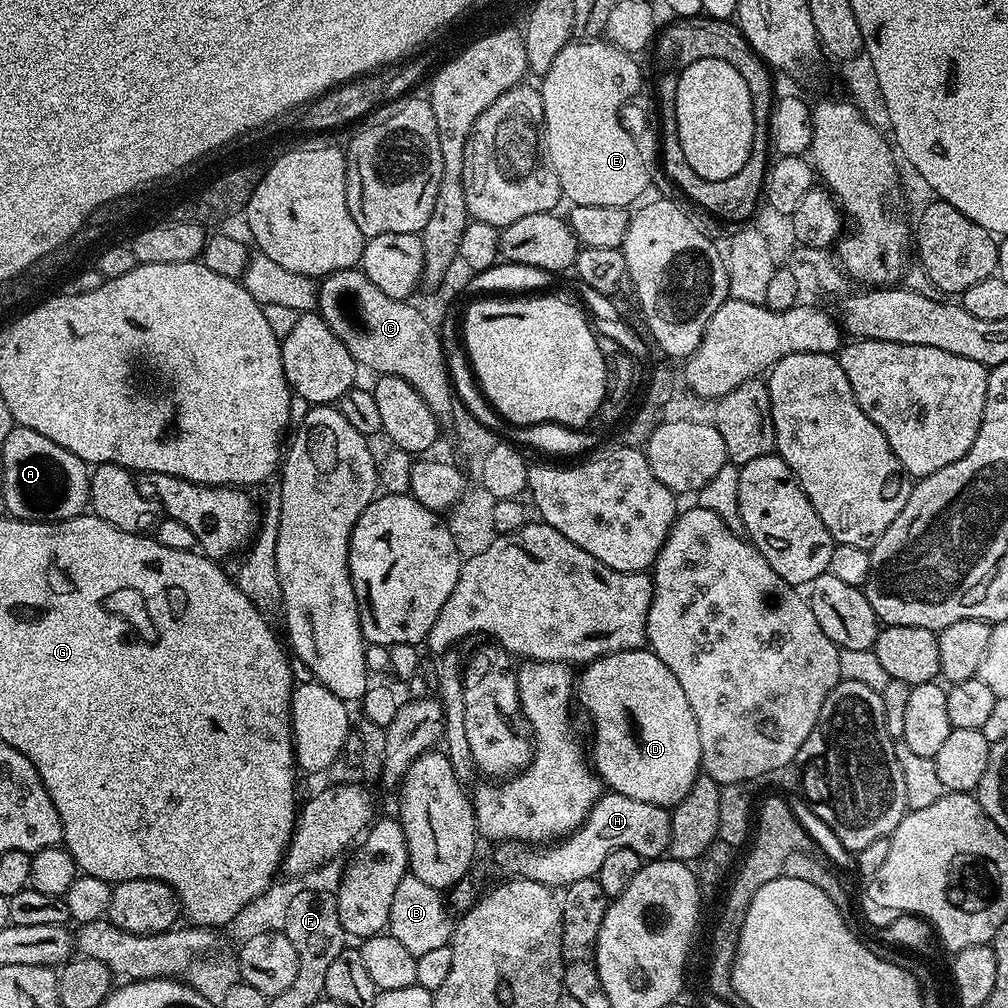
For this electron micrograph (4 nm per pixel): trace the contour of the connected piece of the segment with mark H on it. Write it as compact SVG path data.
M611 790L601 794L590 814L566 838L561 838L544 847L519 842L500 842L495 845L492 860L496 868L508 878L533 880L553 890L563 890L582 878L599 877L602 858L615 848L634 850L645 861L663 857L668 850L672 833L672 813L667 808L638 802Z

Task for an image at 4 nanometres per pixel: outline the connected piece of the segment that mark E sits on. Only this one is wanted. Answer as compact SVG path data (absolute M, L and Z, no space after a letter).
M576 38L562 50L558 50L558 56L550 66L550 70L543 73L538 91L542 98L542 110L544 111L544 127L542 129L542 144L546 149L547 163L551 164L554 174L560 183L560 191L569 205L575 206L614 206L615 208L627 209L634 202L646 184L650 182L654 169L658 164L658 144L654 137L658 132L658 112L654 107L654 96L650 91L650 84L644 81L644 72L636 65L635 55L623 52L609 44L604 38Z

